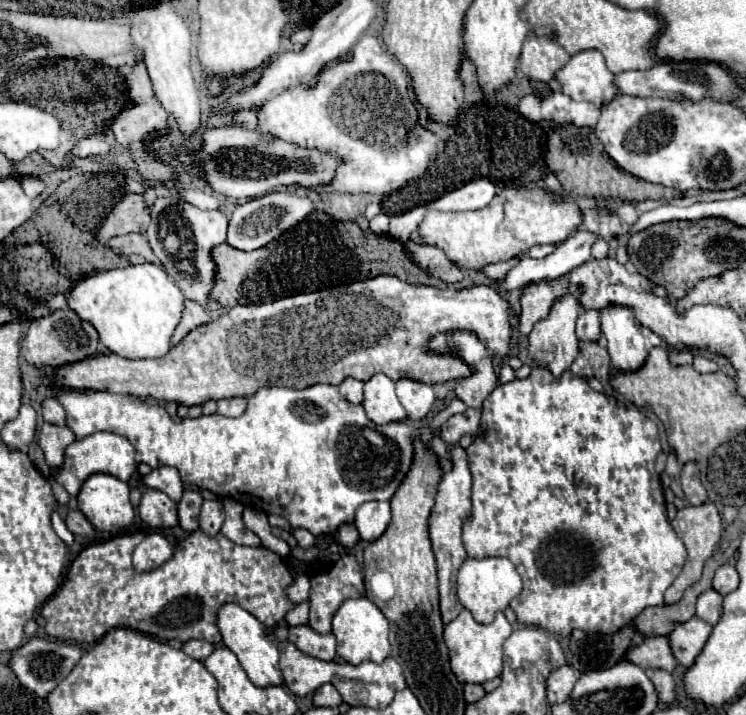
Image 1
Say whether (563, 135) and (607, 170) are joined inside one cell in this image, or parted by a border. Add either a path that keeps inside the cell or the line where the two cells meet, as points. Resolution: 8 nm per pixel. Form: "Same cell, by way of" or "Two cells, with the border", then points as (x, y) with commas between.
Same cell, by way of (586, 152)

